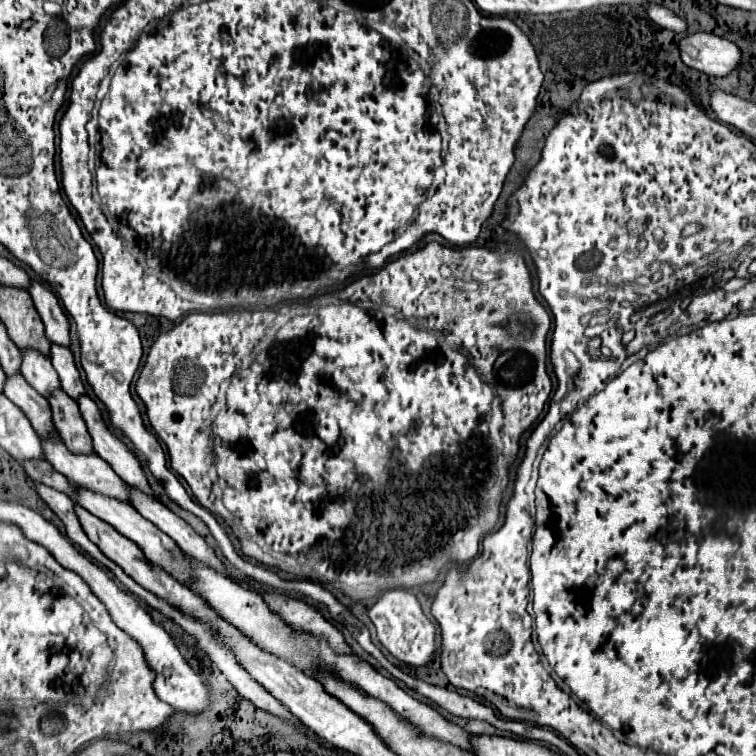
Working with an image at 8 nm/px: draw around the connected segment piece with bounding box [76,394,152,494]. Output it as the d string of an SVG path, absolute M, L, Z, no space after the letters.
M82 394L76 402L80 406L80 414L86 422L88 432L90 432L94 452L100 458L104 458L112 466L112 470L118 472L118 476L122 476L122 480L126 484L136 486L146 494L152 494L152 490L150 490L150 486L144 478L144 472L140 468L138 458L126 448L126 444L122 440L112 436L112 432L106 428L104 420L102 420L102 414L100 414L98 406L86 394Z

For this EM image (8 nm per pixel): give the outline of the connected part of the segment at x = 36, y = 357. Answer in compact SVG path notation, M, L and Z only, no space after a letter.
M24 348L20 352L22 352L20 372L28 380L30 386L34 386L42 396L60 388L58 374L54 372L54 368L50 364L50 358L46 354L42 354L34 348Z

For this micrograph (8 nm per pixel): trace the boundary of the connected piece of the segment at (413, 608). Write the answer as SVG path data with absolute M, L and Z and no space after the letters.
M390 590L384 592L378 602L368 612L372 624L376 626L376 634L380 644L400 662L410 666L428 666L434 660L434 654L438 650L436 644L436 628L434 624L424 616L420 602L410 590Z

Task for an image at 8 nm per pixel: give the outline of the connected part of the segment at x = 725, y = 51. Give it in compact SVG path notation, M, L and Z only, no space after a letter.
M712 32L686 34L678 46L682 62L708 76L728 76L740 62L740 48Z

